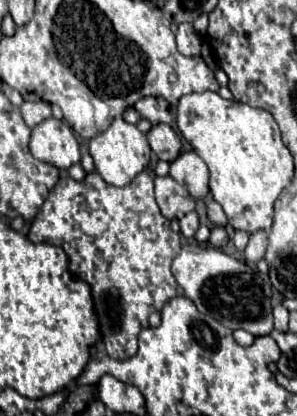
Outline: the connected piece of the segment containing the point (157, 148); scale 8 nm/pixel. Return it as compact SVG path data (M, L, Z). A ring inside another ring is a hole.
M154 124L146 136L148 136L148 144L150 144L152 152L160 160L172 162L182 150L182 144L180 144L176 132L168 124Z

